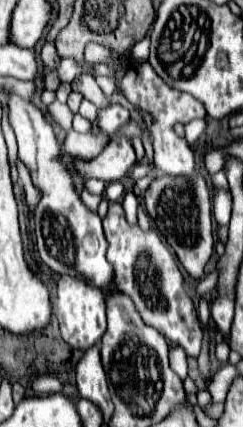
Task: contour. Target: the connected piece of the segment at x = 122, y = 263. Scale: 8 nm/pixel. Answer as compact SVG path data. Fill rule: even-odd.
M110 203L104 217L104 235L110 243L108 261L114 265L114 285L118 291L132 297L144 323L158 329L170 343L184 347L190 357L198 357L202 345L202 327L194 311L192 299L184 291L184 277L176 257L162 243L154 229L140 229L126 221L122 203Z

